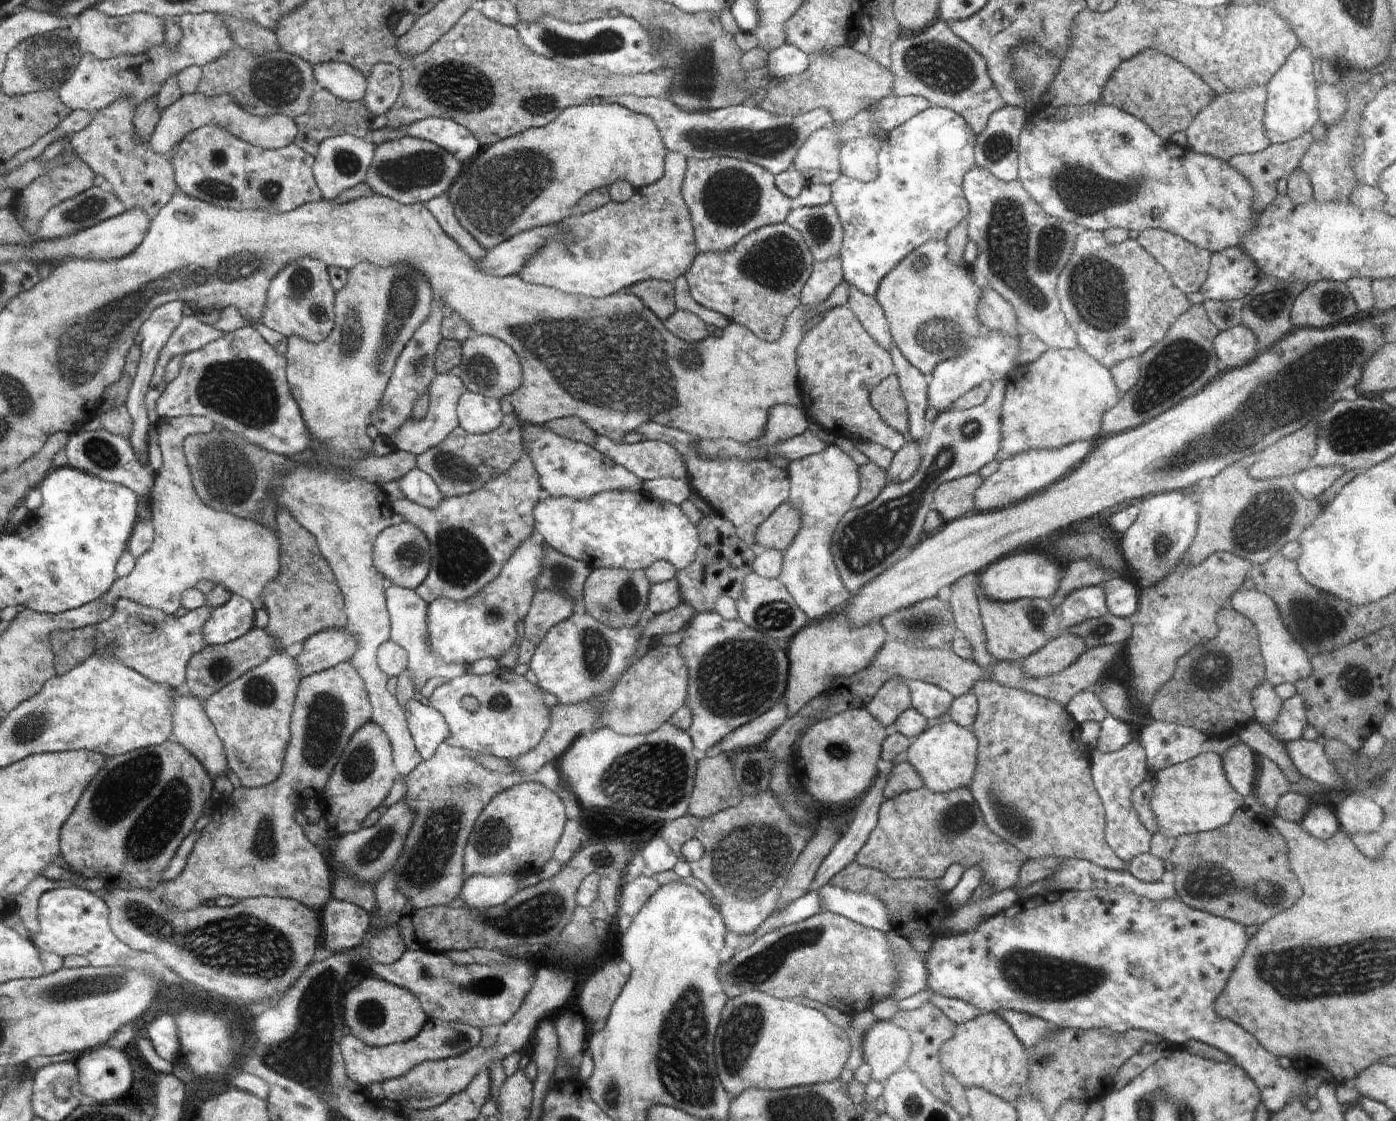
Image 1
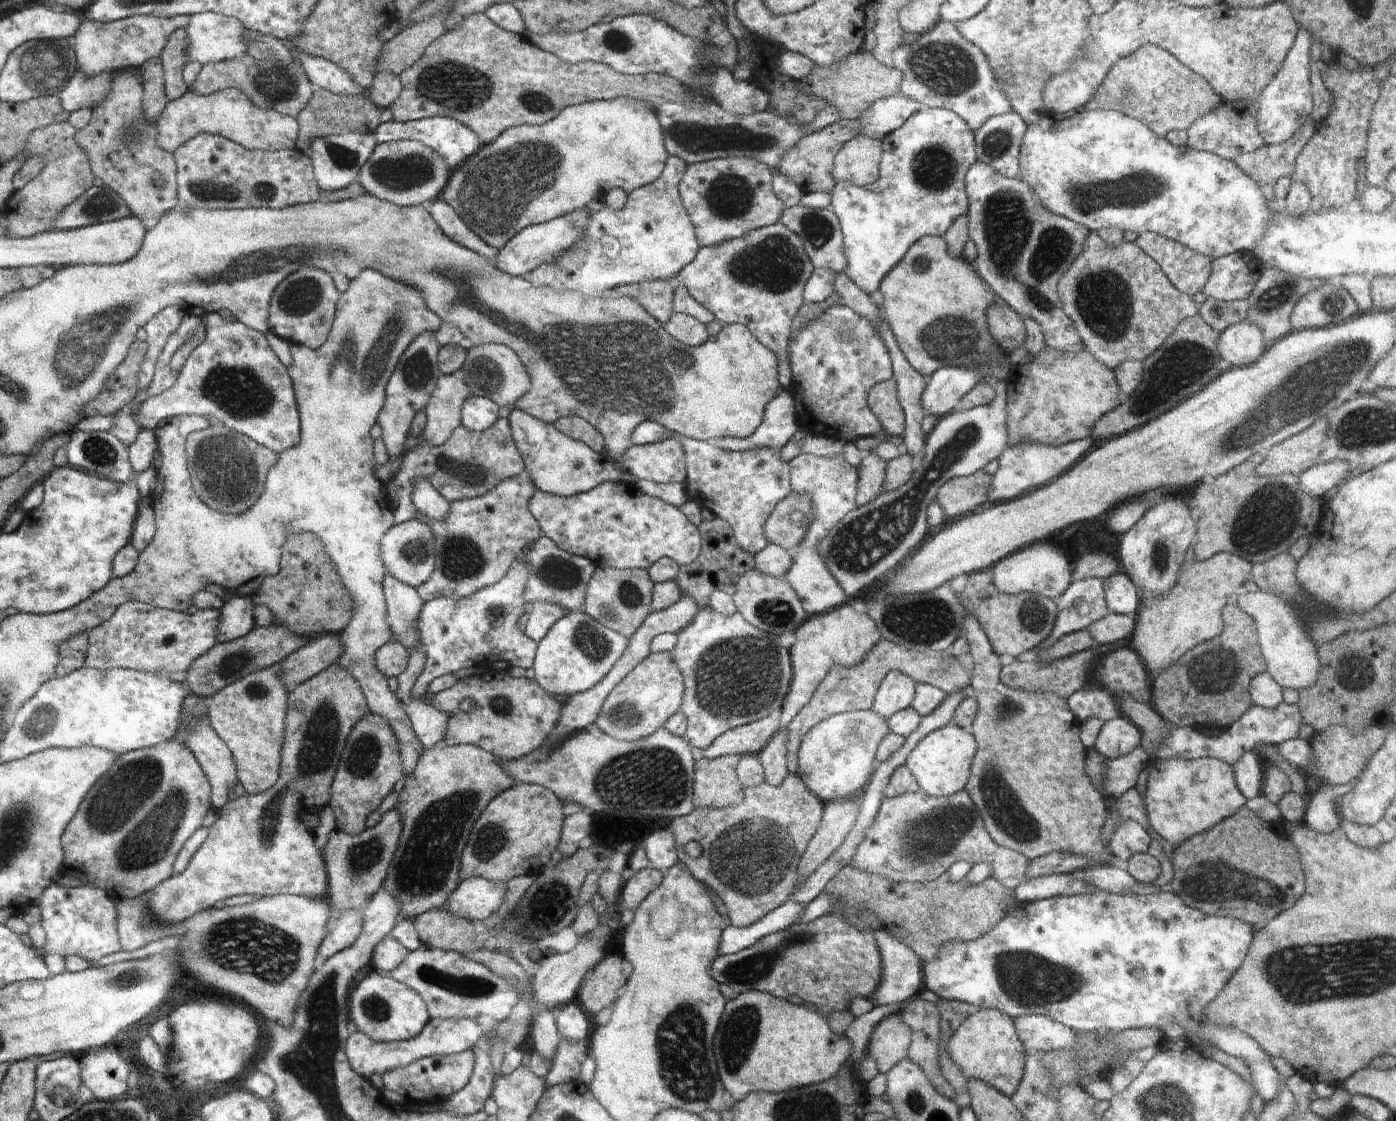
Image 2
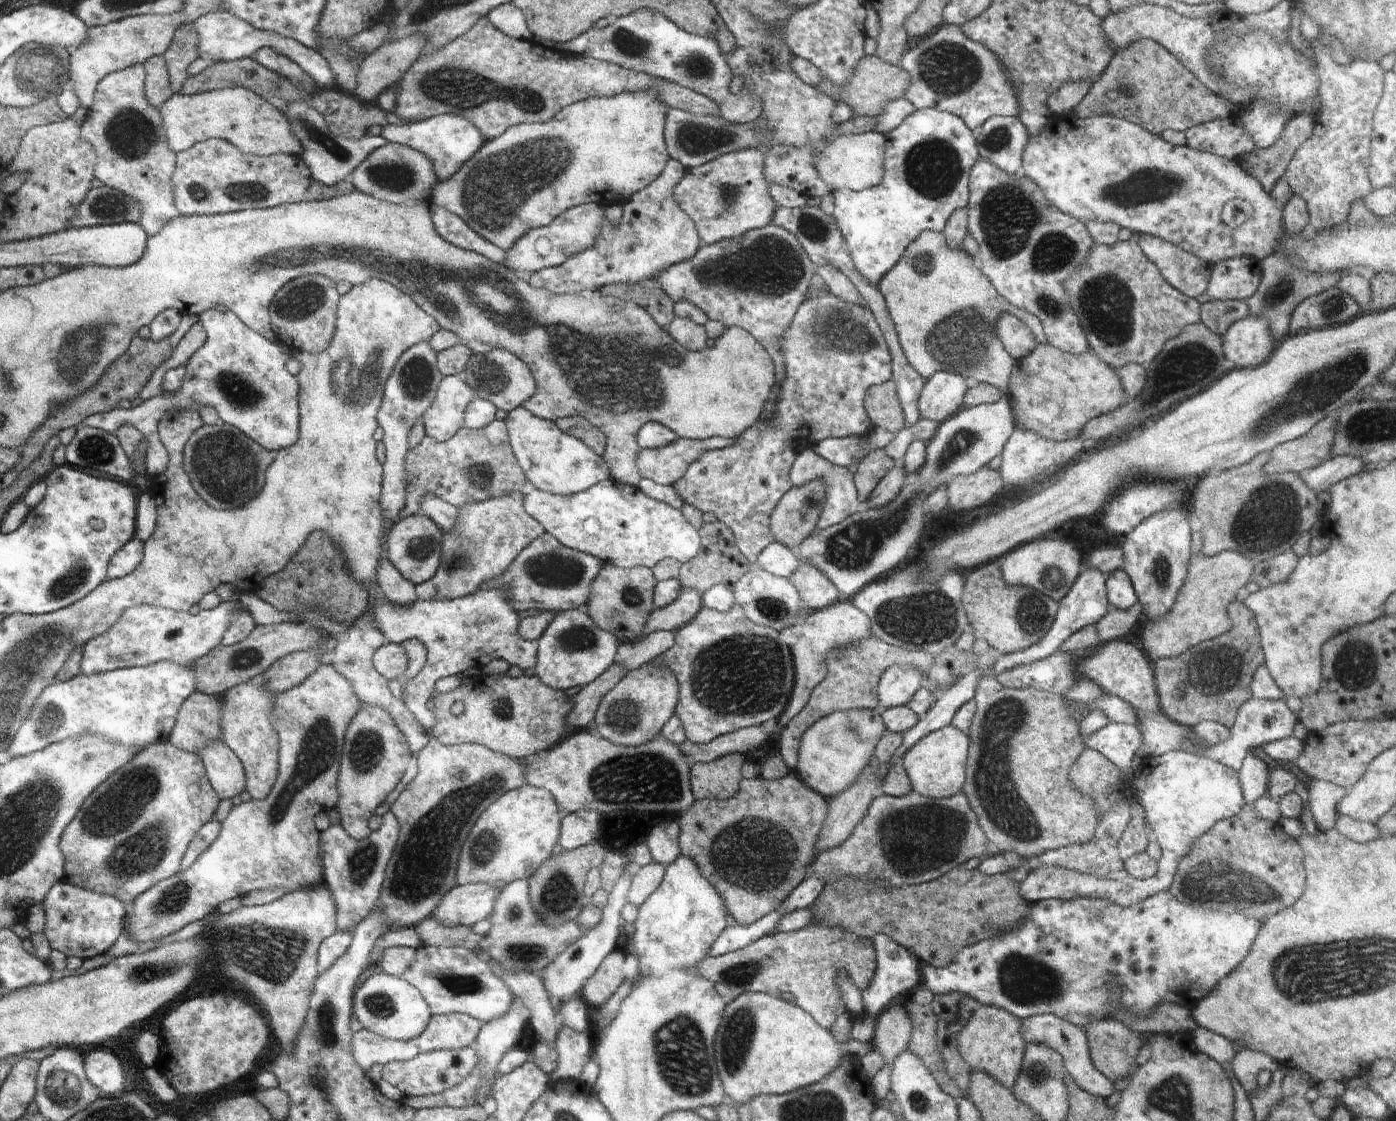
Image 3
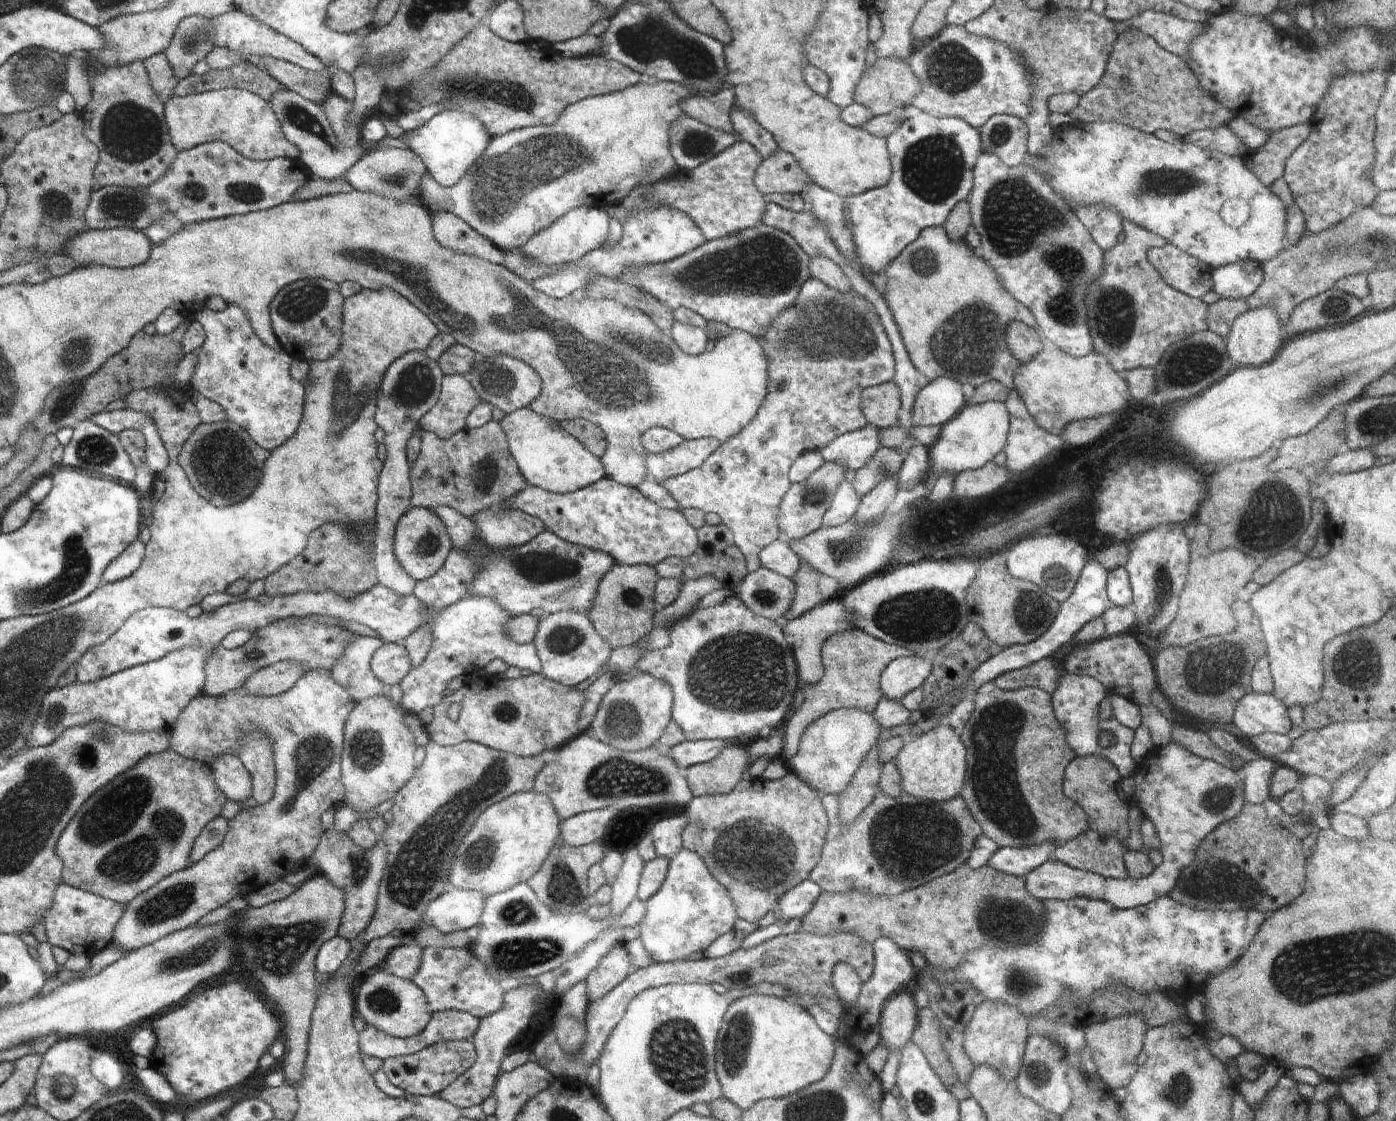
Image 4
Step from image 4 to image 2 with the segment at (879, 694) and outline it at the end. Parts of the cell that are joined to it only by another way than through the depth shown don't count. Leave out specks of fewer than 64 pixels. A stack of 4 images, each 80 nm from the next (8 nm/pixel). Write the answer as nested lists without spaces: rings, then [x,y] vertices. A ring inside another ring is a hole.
[[[880,639],[859,663],[848,668],[840,665],[831,666],[808,704],[787,726],[787,767],[789,772],[797,772],[799,746],[802,737],[810,728],[821,720],[838,713],[870,709],[881,680],[885,677],[885,674],[894,669],[901,670],[904,674],[911,676],[917,683],[926,683],[938,687],[947,694],[970,688],[970,672],[964,669],[958,659],[952,656],[949,651],[939,654],[938,657],[929,657],[922,652],[903,649],[889,640]]]

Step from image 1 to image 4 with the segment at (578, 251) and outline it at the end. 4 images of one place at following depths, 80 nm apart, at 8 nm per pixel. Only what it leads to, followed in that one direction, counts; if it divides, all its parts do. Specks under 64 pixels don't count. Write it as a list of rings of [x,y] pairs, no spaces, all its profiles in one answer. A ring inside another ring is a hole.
[[[663,205],[650,211],[631,211],[622,226],[623,237],[619,243],[609,247],[604,242],[600,248],[586,253],[572,264],[566,264],[551,275],[537,278],[531,285],[550,298],[563,299],[574,290],[583,289],[594,277],[619,280],[619,276],[628,269],[678,258],[706,242],[702,231],[686,213]]]

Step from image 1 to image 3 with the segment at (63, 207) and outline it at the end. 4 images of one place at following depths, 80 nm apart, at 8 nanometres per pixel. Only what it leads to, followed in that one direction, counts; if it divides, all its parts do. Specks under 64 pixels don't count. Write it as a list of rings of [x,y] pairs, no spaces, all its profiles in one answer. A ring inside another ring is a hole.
[[[104,185],[89,190],[77,208],[76,216],[71,219],[69,228],[120,223],[139,224],[141,218],[141,206],[133,198]]]

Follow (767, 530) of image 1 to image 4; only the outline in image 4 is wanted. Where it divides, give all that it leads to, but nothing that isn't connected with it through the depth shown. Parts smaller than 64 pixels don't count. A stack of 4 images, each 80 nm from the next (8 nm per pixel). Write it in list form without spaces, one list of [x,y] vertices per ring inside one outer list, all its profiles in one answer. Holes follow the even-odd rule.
[[[824,461],[823,465],[818,470],[814,470],[805,481],[791,483],[779,506],[777,521],[782,534],[781,539],[797,541],[822,526],[823,514],[830,508],[839,484],[845,480],[847,471],[847,466],[840,461]]]

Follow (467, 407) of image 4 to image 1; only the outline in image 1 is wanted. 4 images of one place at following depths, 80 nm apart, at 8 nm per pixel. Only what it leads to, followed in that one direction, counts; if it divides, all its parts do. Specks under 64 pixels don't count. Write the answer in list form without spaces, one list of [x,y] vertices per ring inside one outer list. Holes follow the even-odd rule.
[[[451,372],[437,373],[429,386],[429,408],[421,420],[408,419],[388,442],[392,440],[395,450],[406,451],[413,455],[426,452],[429,448],[438,446],[456,427],[459,426],[457,404],[464,391],[468,390],[462,380]]]

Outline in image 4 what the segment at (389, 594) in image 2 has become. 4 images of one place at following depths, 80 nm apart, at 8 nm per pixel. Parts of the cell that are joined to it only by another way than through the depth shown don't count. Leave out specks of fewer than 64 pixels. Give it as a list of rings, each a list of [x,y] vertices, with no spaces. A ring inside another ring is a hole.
[[[416,348],[395,360],[383,374],[374,420],[384,430],[386,458],[377,484],[378,500],[375,508],[373,558],[378,583],[400,596],[412,595],[416,581],[402,568],[394,552],[394,533],[403,514],[411,507],[410,466],[406,459],[406,442],[419,426],[420,419],[436,404],[444,376],[440,365],[427,357],[424,348]]]

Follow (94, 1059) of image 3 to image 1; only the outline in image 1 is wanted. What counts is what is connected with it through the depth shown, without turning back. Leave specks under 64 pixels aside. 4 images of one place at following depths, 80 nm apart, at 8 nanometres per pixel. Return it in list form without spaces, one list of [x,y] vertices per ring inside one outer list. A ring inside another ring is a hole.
[[[100,1045],[75,1060],[83,1093],[93,1104],[106,1104],[129,1092],[132,1068],[123,1050]]]

